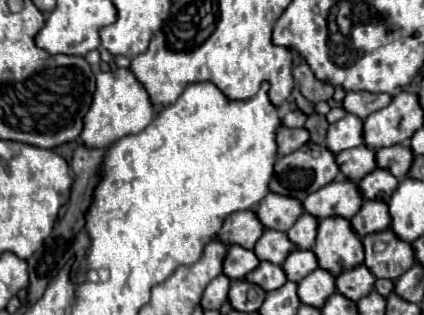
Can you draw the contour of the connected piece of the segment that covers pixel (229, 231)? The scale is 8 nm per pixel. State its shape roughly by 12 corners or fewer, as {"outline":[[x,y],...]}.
{"outline":[[252,210],[230,214],[214,238],[252,250],[264,228]]}

